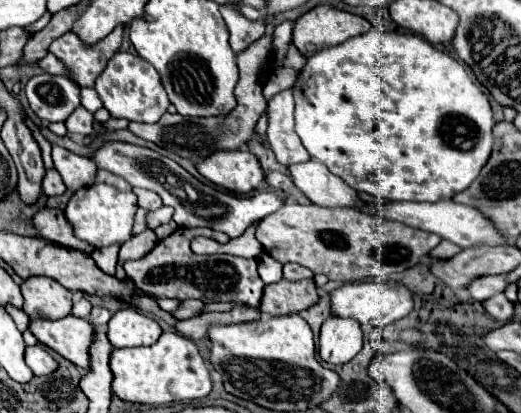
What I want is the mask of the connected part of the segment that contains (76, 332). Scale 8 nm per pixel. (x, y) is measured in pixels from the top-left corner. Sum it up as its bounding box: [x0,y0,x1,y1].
[32,316,94,368]

